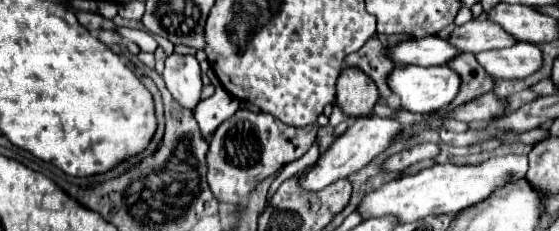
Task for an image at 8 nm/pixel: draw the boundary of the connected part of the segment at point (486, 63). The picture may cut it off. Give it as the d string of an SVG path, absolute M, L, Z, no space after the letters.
M516 43L508 49L482 51L476 61L494 79L522 79L538 71L542 65L542 51L532 43Z

